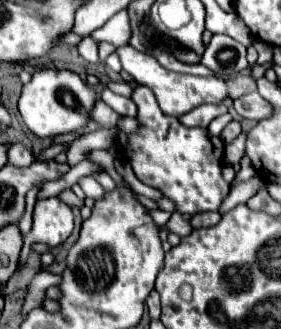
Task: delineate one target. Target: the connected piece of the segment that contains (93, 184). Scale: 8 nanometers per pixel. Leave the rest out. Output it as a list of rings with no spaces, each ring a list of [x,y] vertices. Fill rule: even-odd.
[[[93,176],[81,178],[79,186],[83,188],[83,192],[85,192],[87,198],[93,198],[93,200],[103,200],[105,198],[105,188]]]

